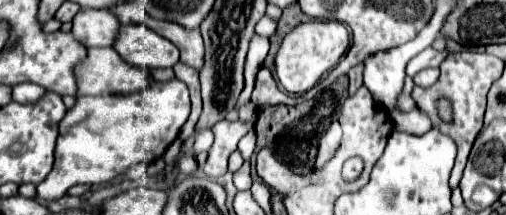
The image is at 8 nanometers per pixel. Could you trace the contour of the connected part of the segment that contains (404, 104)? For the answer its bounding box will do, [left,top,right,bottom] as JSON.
[397,76,415,111]

